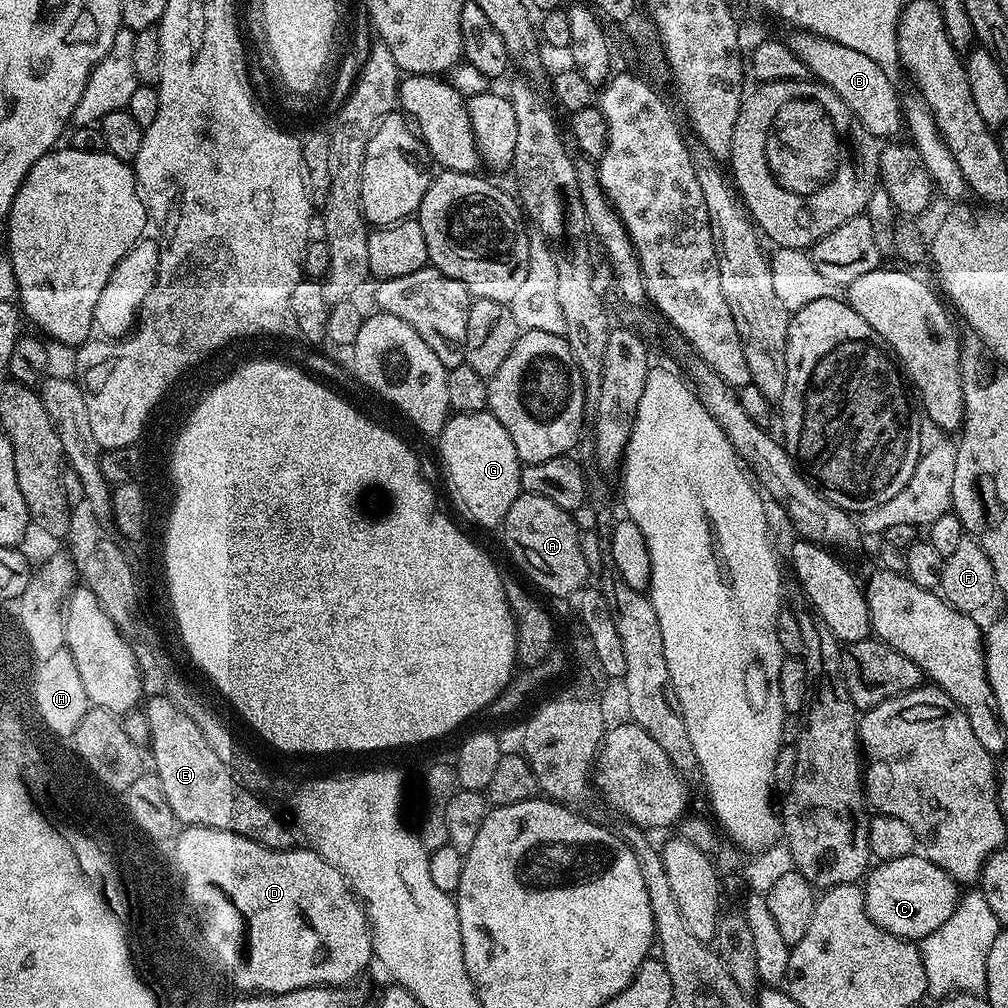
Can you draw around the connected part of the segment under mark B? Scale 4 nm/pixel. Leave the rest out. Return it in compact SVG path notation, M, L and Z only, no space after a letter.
M796 30L793 33L790 47L803 62L805 69L819 83L827 84L830 90L834 90L834 94L838 94L846 106L850 106L858 122L862 122L871 136L899 137L896 135L905 127L902 100L899 95L896 97L896 88L883 63L874 62L871 58L866 58L866 54L858 54L858 50L850 50L848 46L842 46L833 40L815 36L813 32Z

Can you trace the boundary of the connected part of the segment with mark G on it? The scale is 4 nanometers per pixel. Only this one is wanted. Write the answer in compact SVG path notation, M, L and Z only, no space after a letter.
M485 410L474 414L449 415L438 437L440 460L444 463L444 472L448 475L448 484L452 487L452 496L460 503L460 512L468 520L473 520L480 528L499 529L503 525L514 498L522 491L520 470L522 461L510 442L510 434Z

